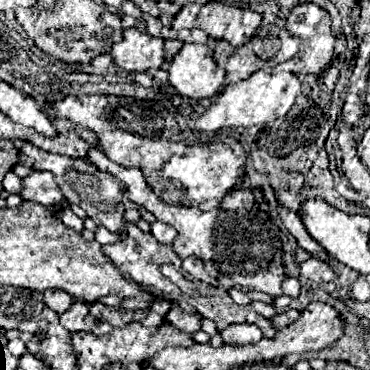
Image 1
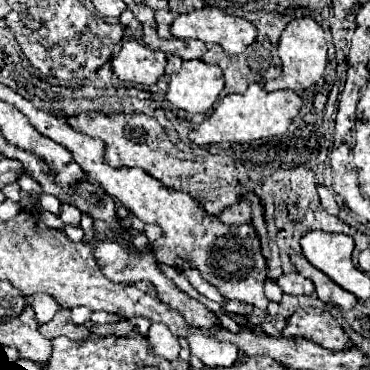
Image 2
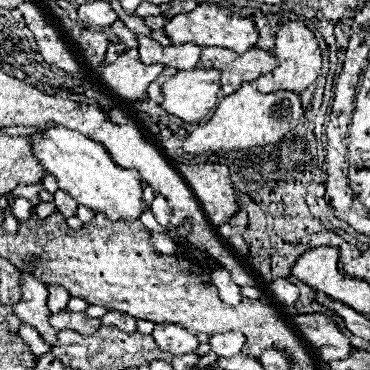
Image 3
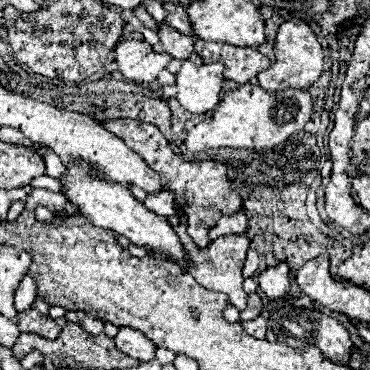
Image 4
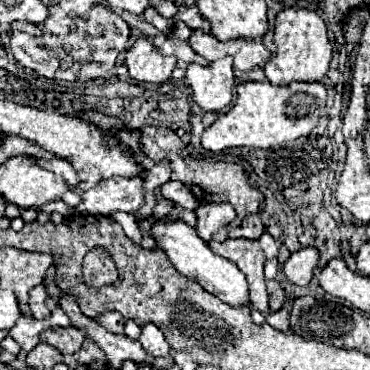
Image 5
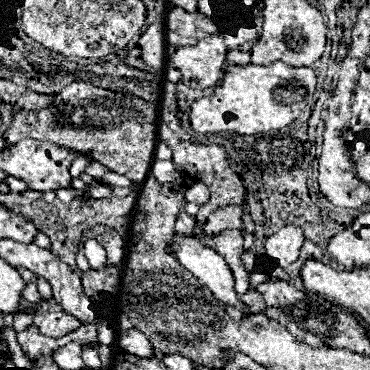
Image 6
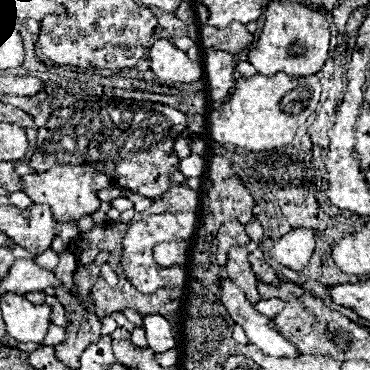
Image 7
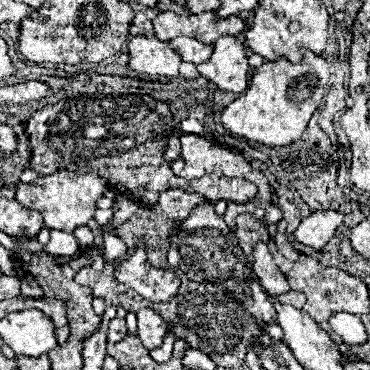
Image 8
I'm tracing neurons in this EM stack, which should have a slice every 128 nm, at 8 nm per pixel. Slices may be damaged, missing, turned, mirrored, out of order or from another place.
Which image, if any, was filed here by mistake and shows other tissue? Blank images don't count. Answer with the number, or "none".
none

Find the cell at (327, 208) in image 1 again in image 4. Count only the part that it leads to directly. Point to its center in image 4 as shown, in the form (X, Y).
(340, 297)

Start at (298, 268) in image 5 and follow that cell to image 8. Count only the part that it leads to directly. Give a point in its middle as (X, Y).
(319, 227)

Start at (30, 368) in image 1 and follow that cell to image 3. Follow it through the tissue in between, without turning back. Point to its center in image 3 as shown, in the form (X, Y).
(52, 369)

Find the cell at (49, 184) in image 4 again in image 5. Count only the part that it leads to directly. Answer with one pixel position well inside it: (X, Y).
(113, 194)

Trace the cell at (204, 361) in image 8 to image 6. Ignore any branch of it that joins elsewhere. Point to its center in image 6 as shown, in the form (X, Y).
(132, 342)

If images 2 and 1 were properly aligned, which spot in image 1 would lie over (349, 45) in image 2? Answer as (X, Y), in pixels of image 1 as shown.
(356, 27)

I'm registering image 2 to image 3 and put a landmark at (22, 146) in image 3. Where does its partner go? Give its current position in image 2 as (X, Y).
(9, 156)

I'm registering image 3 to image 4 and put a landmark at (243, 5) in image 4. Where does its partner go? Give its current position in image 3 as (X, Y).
(241, 5)

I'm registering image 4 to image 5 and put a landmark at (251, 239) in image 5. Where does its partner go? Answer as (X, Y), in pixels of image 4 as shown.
(235, 242)

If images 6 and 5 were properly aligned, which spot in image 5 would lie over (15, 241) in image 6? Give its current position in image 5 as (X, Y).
(21, 263)

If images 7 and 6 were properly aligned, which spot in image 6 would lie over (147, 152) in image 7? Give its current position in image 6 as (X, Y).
(136, 135)

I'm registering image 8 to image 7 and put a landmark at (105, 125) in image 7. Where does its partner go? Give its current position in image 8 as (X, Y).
(87, 125)

